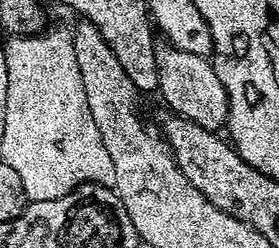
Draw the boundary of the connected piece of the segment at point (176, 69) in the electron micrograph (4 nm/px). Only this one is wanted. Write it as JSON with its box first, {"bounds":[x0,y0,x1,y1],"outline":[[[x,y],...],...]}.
{"bounds":[156,40,228,132],"outline":[[[164,40],[157,45],[156,63],[160,77],[158,94],[159,97],[164,97],[171,113],[179,114],[180,117],[213,132],[219,131],[227,123],[228,93],[222,80],[218,80],[216,69],[203,53],[183,50]]]}

